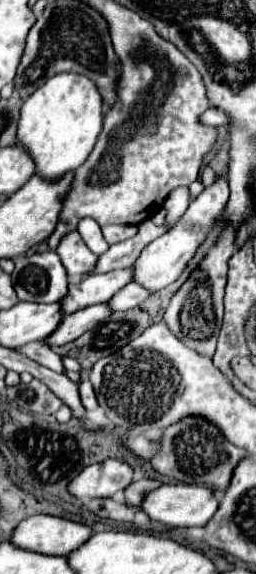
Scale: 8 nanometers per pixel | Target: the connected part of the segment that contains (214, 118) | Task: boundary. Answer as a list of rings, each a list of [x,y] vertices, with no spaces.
[[[210,107],[206,113],[202,113],[200,121],[204,125],[212,125],[212,127],[216,127],[216,125],[228,125],[228,115],[222,113],[222,111],[218,111],[218,109],[214,109],[214,107]]]

